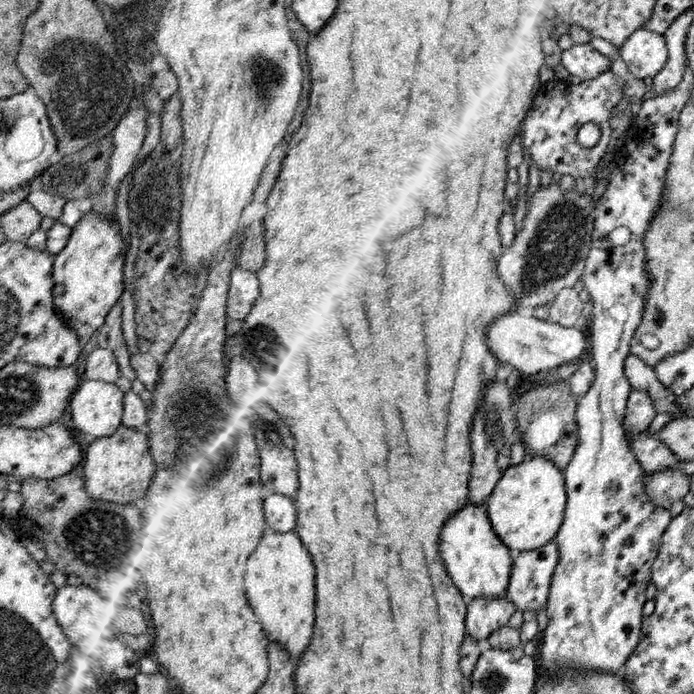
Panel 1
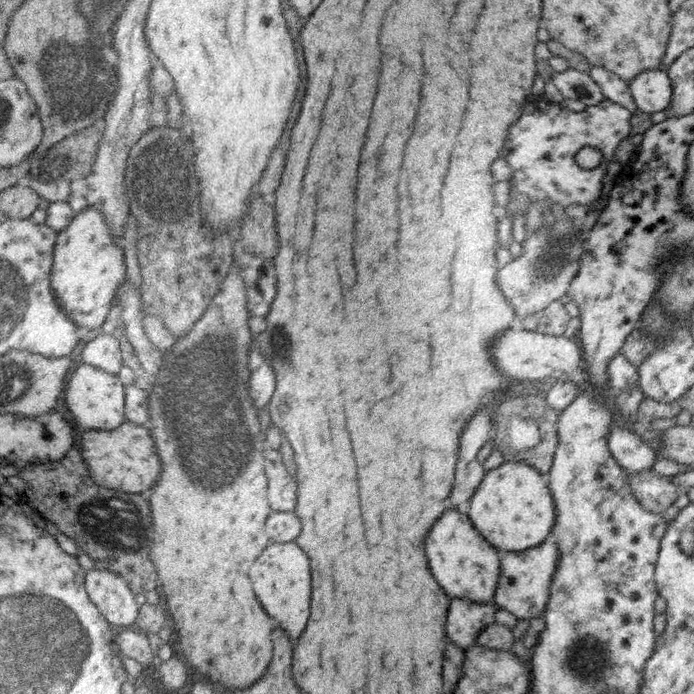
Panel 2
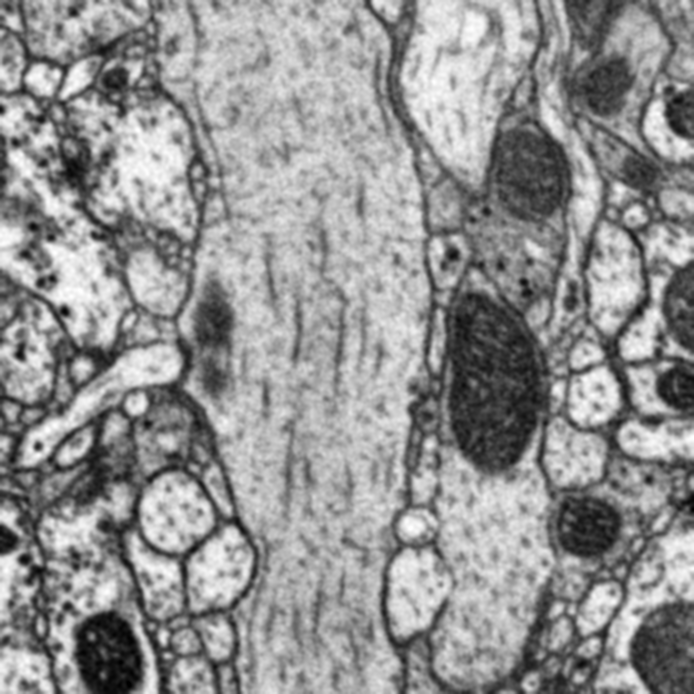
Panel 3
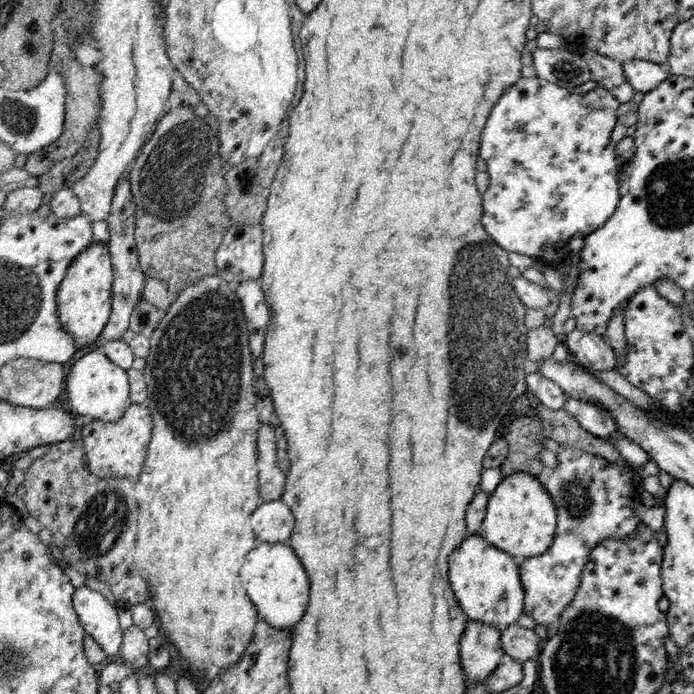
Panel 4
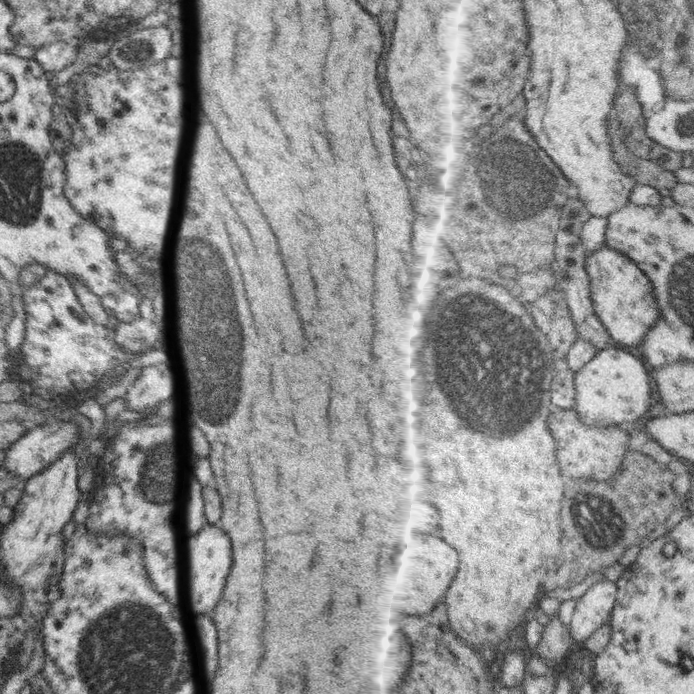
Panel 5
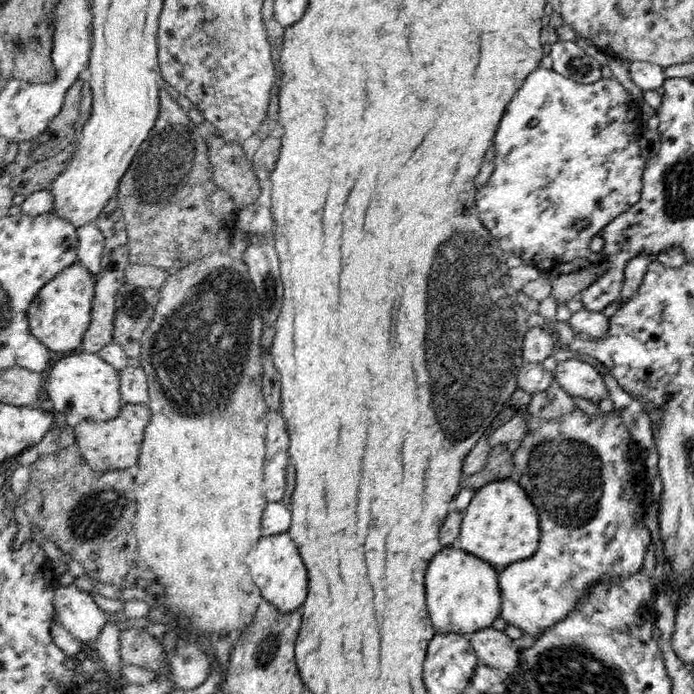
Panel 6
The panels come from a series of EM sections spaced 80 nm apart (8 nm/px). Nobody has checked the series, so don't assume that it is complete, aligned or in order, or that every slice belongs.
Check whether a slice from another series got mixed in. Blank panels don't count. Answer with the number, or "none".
none

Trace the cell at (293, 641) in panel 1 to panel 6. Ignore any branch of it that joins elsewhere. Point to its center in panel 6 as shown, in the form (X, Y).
(281, 574)

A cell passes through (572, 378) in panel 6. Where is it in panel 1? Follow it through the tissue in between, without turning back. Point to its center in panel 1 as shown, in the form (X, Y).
(654, 456)

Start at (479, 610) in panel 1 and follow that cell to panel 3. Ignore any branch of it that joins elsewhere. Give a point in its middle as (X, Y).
(212, 629)

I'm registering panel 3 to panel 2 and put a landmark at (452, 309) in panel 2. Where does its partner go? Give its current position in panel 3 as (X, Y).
(239, 311)

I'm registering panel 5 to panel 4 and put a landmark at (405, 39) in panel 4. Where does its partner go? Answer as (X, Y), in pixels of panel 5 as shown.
(248, 22)

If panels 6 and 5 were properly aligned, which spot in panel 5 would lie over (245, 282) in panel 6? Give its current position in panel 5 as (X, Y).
(439, 305)

